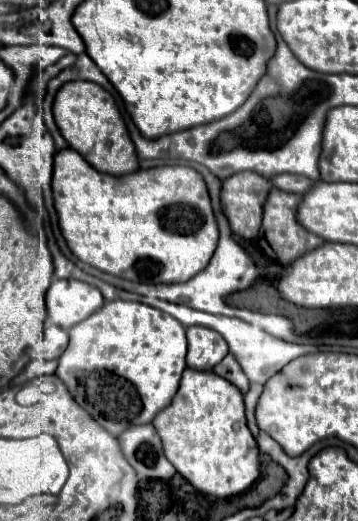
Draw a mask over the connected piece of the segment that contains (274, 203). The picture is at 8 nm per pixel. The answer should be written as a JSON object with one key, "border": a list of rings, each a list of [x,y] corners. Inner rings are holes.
{"border":[[[274,189],[272,195],[268,195],[268,203],[264,203],[264,221],[262,221],[262,227],[260,227],[260,237],[264,237],[266,243],[270,245],[270,253],[266,253],[266,255],[272,257],[272,259],[276,259],[284,267],[288,267],[288,263],[292,263],[294,259],[302,257],[304,253],[314,251],[316,247],[320,247],[320,245],[326,243],[326,239],[322,239],[322,237],[312,235],[310,231],[306,231],[298,223],[298,219],[294,217],[296,215],[294,211],[298,209],[300,199],[302,199],[302,195]],[[294,219],[296,219],[296,225],[294,225]]]}

